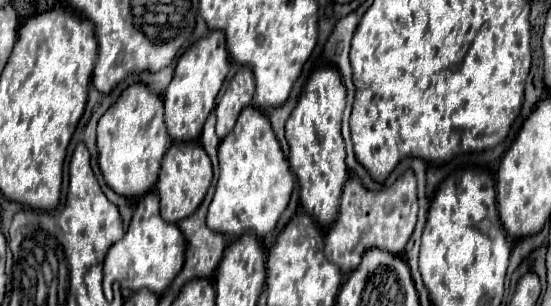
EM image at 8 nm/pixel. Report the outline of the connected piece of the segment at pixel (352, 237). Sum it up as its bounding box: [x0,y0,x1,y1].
[324,170,418,274]

